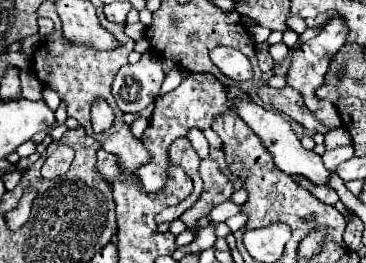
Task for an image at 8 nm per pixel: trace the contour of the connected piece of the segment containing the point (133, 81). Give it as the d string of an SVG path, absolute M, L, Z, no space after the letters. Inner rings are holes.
M147 51L135 65L119 69L111 93L123 113L137 113L153 101L163 79L161 57L155 51Z

